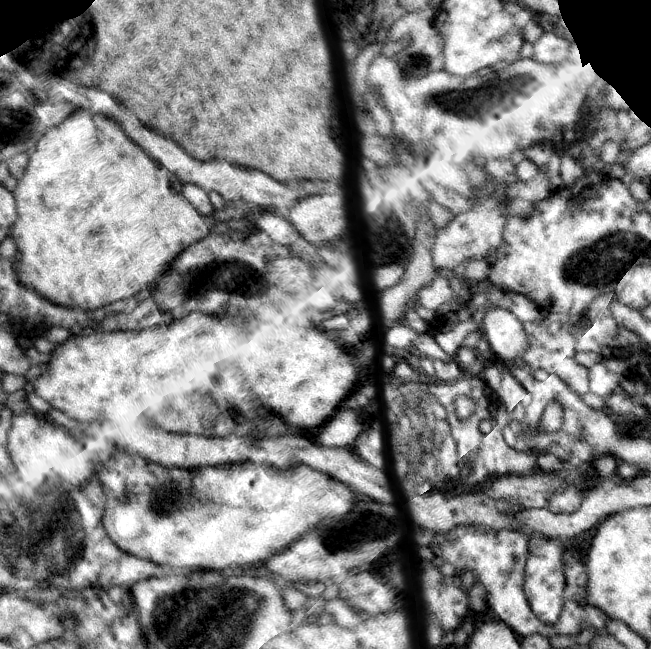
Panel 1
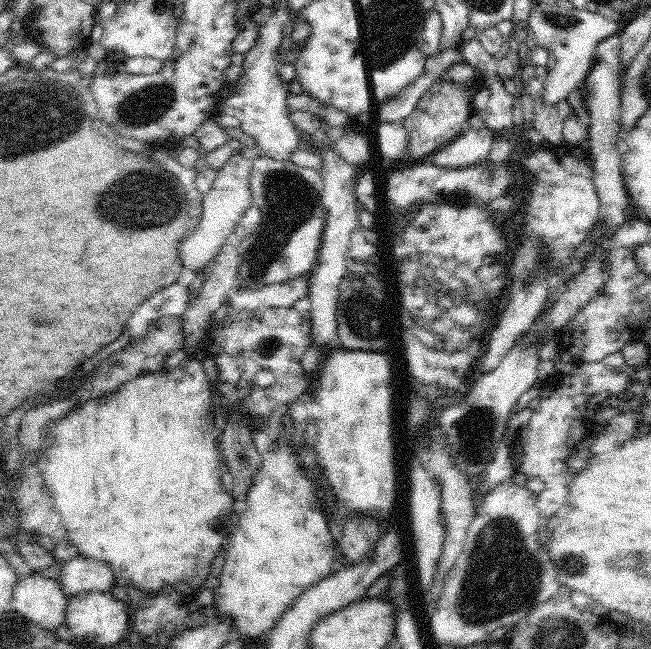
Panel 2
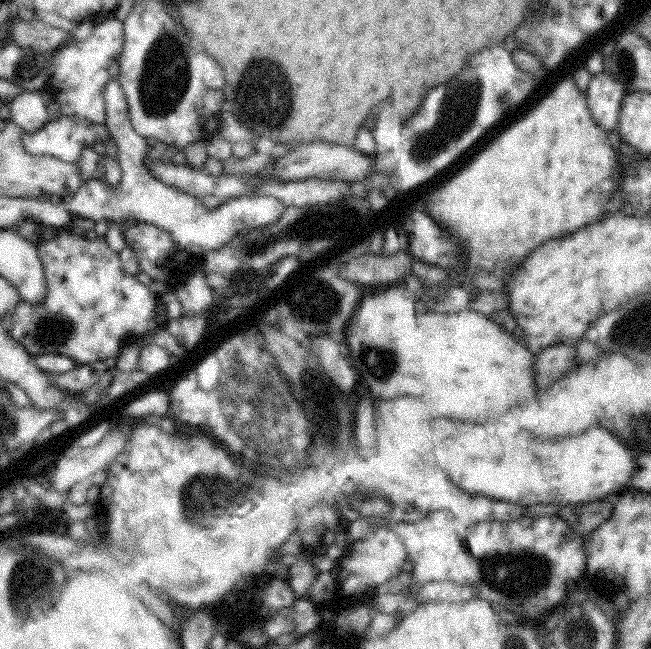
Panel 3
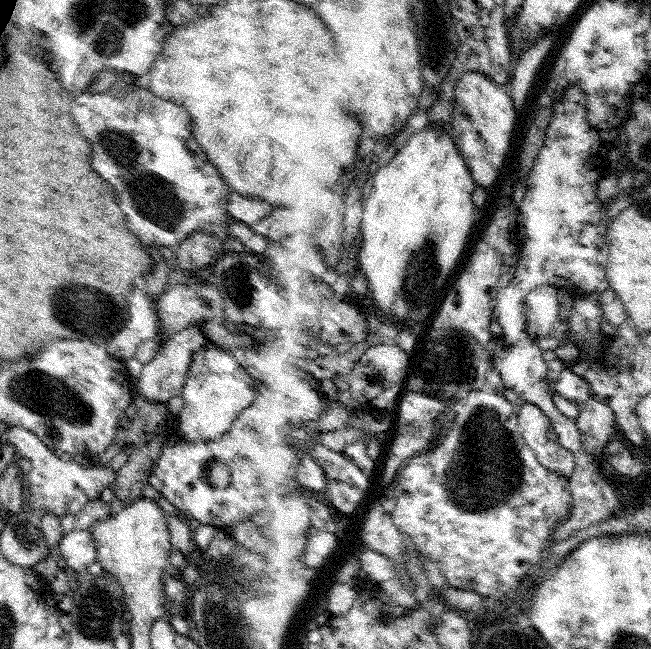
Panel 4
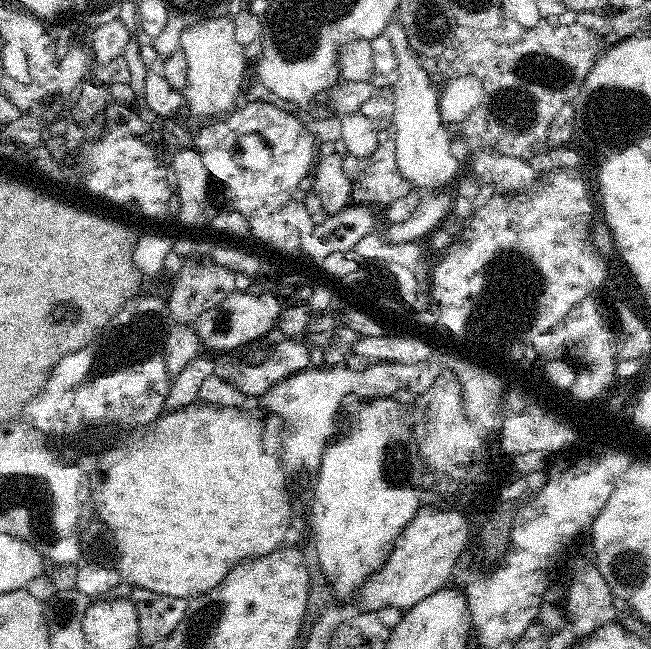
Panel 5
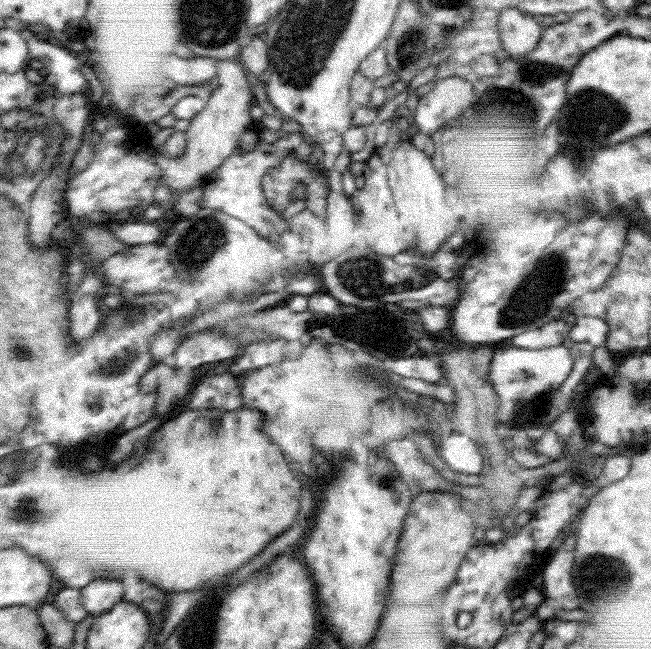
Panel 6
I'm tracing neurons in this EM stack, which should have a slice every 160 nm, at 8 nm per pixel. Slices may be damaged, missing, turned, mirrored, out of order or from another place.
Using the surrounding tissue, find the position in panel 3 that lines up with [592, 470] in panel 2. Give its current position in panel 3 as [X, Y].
[395, 626]

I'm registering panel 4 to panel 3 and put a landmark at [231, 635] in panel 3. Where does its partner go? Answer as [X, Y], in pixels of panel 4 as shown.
[612, 478]

